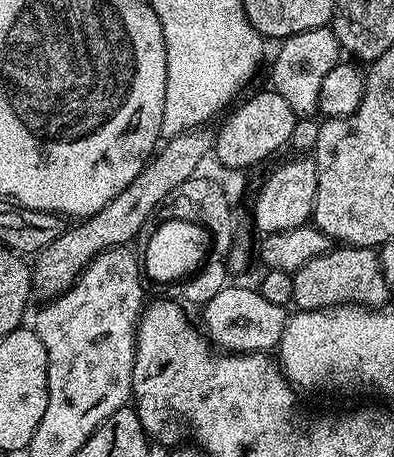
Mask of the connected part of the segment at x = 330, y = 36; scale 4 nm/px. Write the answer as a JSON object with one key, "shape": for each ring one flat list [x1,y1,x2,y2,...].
{"shape":[[330,27,309,29,305,33,290,35,278,44,279,52,271,63,270,86,285,102,297,117,311,117,319,111,321,85,329,69,341,61,341,48,334,31]]}

